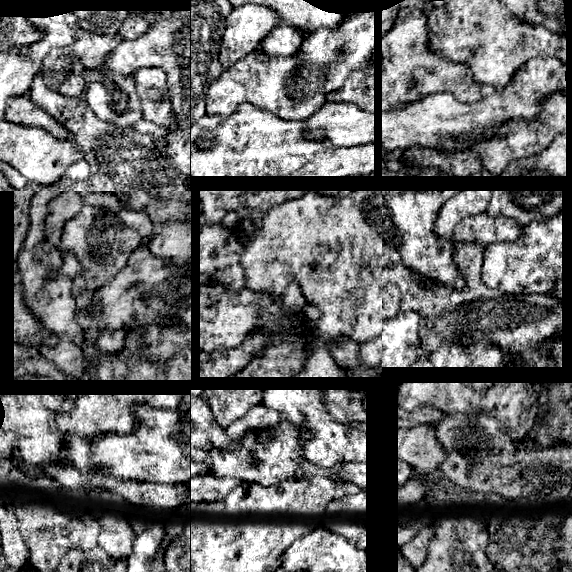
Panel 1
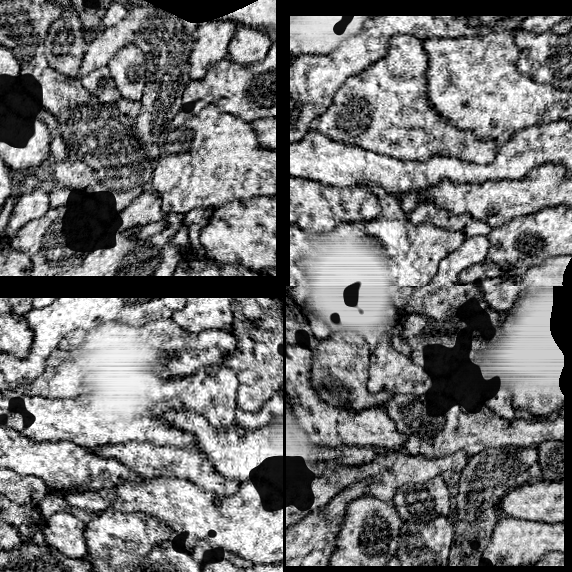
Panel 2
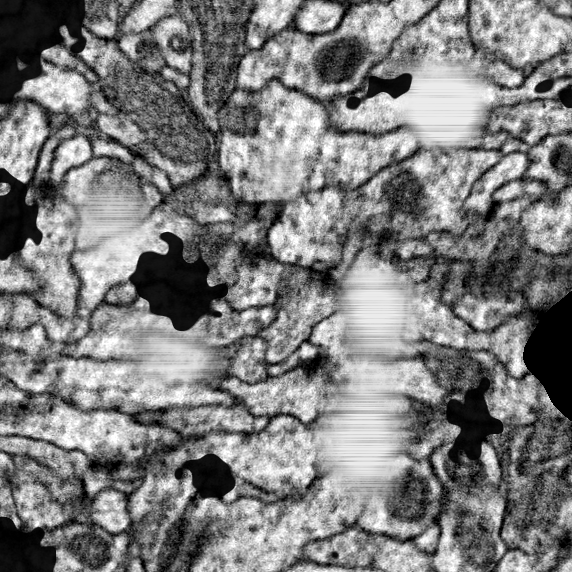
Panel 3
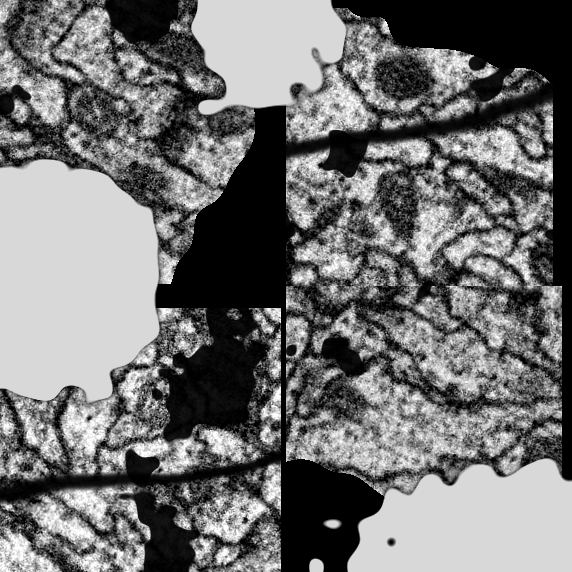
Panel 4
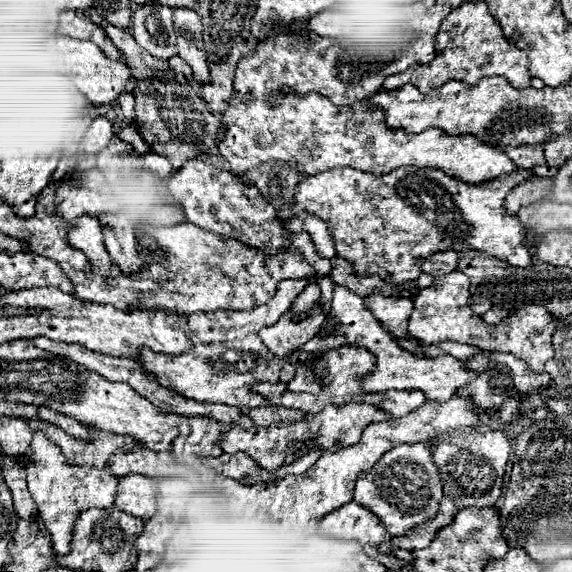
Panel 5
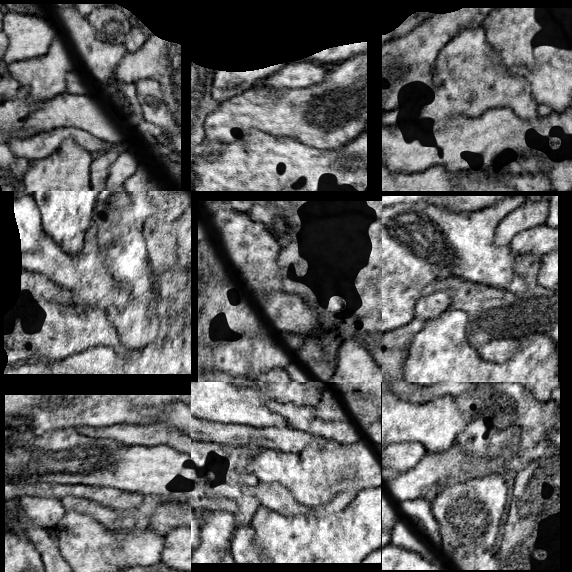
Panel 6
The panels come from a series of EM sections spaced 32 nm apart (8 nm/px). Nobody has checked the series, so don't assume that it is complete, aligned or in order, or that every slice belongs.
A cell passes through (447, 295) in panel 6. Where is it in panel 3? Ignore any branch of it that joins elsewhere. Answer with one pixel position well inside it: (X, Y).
(413, 271)

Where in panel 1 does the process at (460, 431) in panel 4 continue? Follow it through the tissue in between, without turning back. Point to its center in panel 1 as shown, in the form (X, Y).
(217, 563)

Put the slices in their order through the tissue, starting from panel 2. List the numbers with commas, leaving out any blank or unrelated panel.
2, 3, 4, 1, 6, 5

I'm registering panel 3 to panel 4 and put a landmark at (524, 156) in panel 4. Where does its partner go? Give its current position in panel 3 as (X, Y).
(503, 89)

